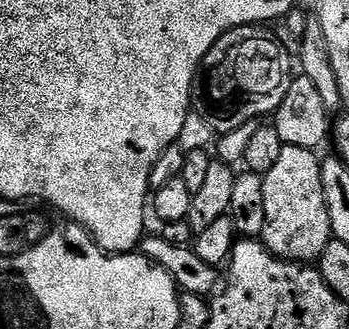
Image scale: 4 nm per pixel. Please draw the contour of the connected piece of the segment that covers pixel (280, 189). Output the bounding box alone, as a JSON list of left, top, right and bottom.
[260,145,333,263]

